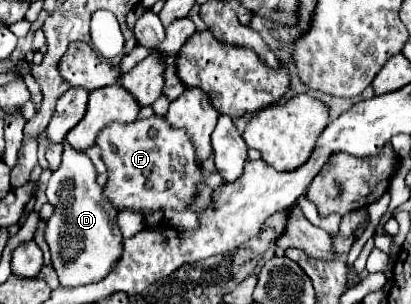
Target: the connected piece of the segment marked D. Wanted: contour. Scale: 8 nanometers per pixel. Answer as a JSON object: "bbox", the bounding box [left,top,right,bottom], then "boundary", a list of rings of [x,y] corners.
{"bbox":[46,142,122,288],"boundary":[[[66,142],[62,144],[62,162],[52,172],[46,190],[48,202],[56,206],[54,216],[46,222],[46,242],[50,246],[60,286],[78,288],[98,282],[106,276],[106,272],[110,272],[110,266],[114,266],[122,254],[122,234],[116,226],[118,212],[110,208],[110,200],[102,196],[102,186],[96,184],[96,170],[92,162],[84,152],[74,150]]]}

